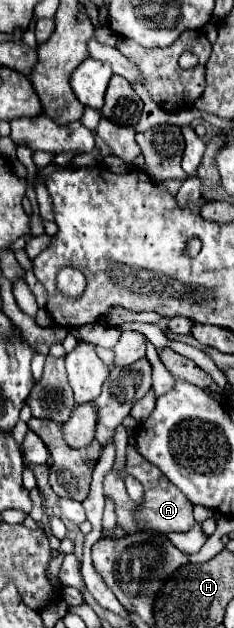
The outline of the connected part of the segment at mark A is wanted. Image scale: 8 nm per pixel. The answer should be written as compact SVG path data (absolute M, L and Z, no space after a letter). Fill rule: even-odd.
M127 447L127 465L123 475L117 475L115 471L109 471L105 475L105 495L109 495L115 501L115 509L117 509L117 525L121 525L129 535L143 531L143 529L155 529L163 535L171 533L171 531L191 531L195 527L195 519L193 519L193 503L169 481L165 479L165 475L159 471L159 467L151 465L145 457L141 457L137 453L135 447ZM125 475L133 475L135 479L139 479L145 487L145 503L143 507L139 507L137 513L133 513L133 501L129 499L127 491L125 491Z

